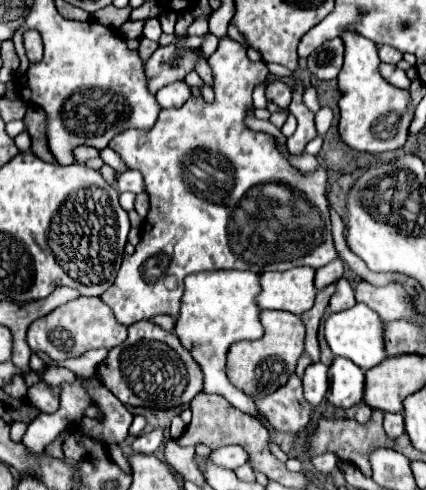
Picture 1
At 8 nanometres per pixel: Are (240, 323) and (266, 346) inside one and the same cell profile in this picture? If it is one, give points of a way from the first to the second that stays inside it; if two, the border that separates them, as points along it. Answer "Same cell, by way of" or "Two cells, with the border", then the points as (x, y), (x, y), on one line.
Two cells, with the border (226, 364), (226, 356), (232, 344), (241, 341), (257, 340), (264, 335), (264, 327), (262, 326), (259, 317), (261, 311)

